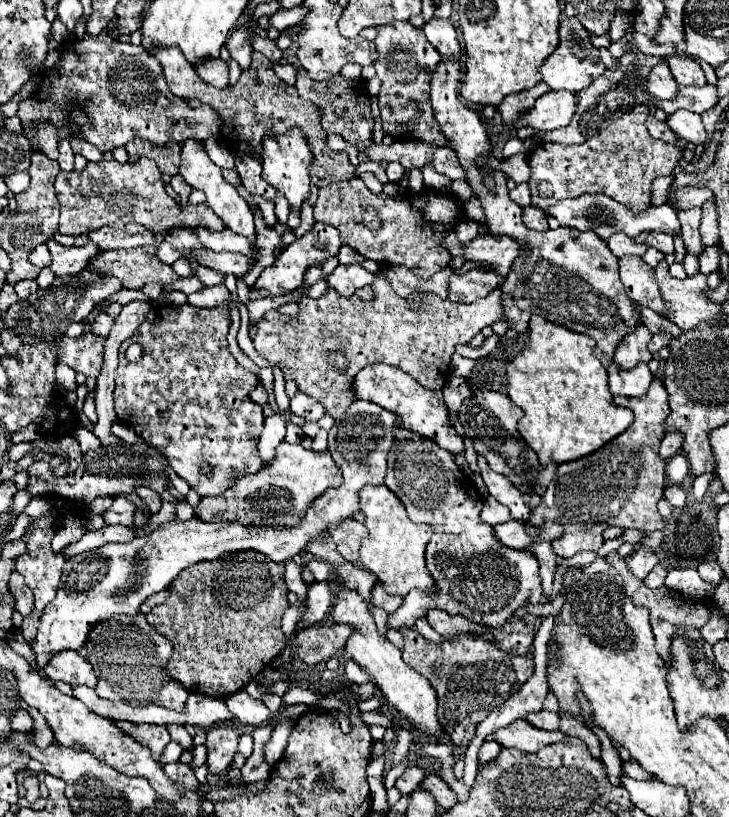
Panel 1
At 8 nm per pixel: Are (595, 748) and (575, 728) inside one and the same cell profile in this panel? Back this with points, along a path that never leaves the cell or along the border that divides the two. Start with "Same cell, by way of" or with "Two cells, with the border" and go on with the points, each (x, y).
Same cell, by way of (587, 736)

